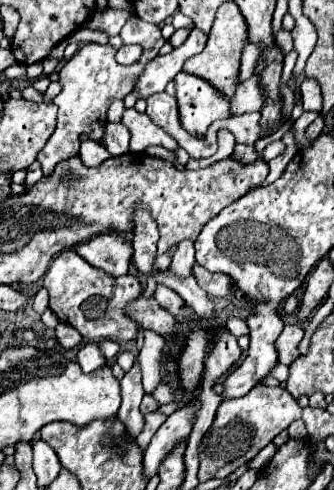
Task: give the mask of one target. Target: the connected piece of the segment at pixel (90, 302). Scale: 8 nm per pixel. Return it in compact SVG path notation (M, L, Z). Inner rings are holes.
M73 249L57 255L45 273L43 287L49 291L49 307L59 321L75 327L85 341L101 341L105 337L127 341L137 337L137 323L127 315L127 307L141 297L141 283L133 275L111 277L81 259Z

